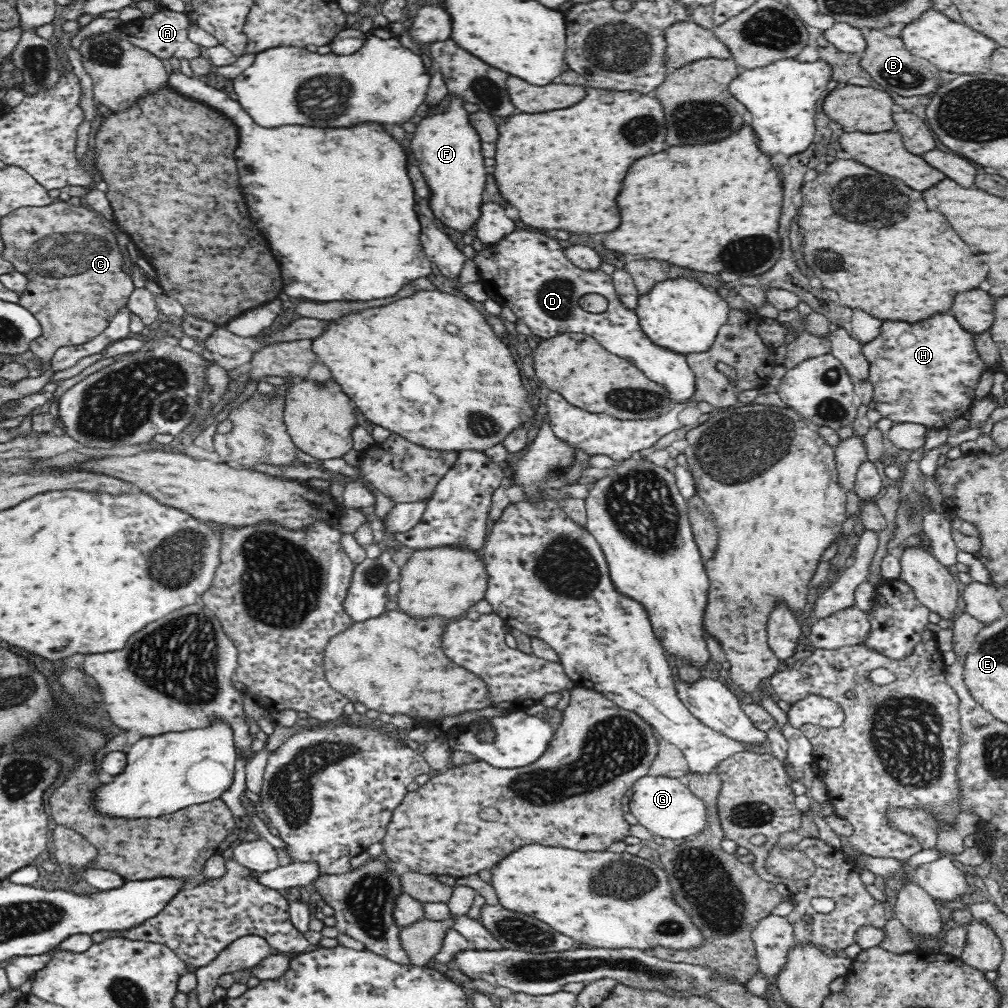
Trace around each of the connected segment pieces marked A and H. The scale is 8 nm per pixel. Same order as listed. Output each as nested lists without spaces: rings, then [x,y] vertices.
[[[158,7],[156,11],[148,16],[128,23],[118,23],[110,31],[116,38],[127,39],[134,46],[138,46],[156,55],[160,60],[192,60],[200,58],[201,51],[198,44],[192,43],[188,38],[189,18],[187,12],[176,12],[168,7]]]
[[[934,316],[920,324],[884,322],[881,334],[862,347],[869,363],[873,402],[882,418],[896,424],[923,424],[942,429],[972,411],[974,393],[986,364],[980,359],[972,334],[954,316]]]

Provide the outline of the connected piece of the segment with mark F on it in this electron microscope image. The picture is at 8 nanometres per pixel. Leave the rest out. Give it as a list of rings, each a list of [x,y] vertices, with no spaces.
[[[448,94],[438,104],[448,109],[425,117],[416,126],[410,140],[410,152],[429,188],[429,207],[435,218],[454,232],[472,232],[482,214],[482,194],[486,186],[484,158],[480,150],[480,137],[468,123],[467,112],[460,98]]]

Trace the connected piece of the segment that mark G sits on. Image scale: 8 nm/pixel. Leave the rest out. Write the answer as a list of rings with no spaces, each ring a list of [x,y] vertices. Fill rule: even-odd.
[[[666,775],[640,777],[631,786],[625,802],[630,807],[630,813],[636,817],[640,825],[646,827],[652,836],[659,836],[662,839],[674,841],[696,836],[706,825],[704,803],[677,778]]]

